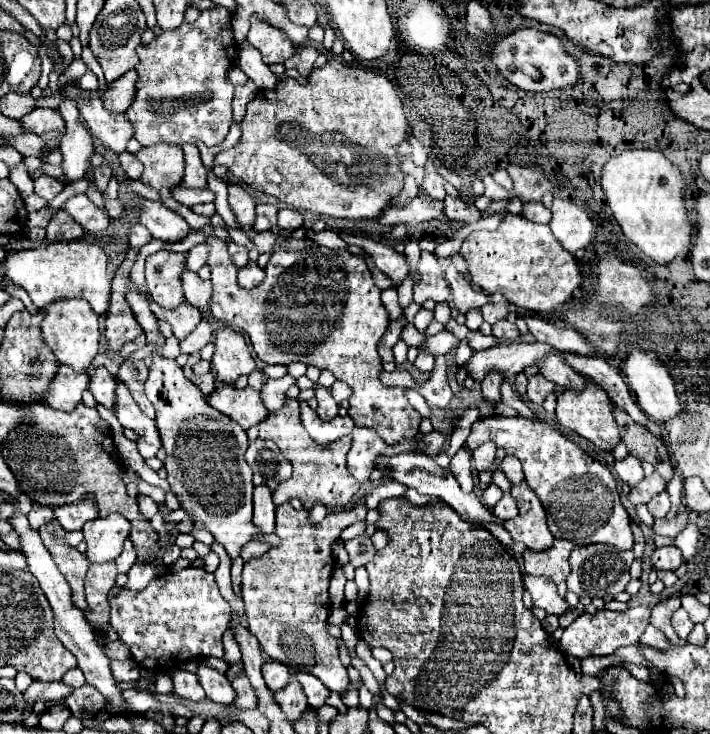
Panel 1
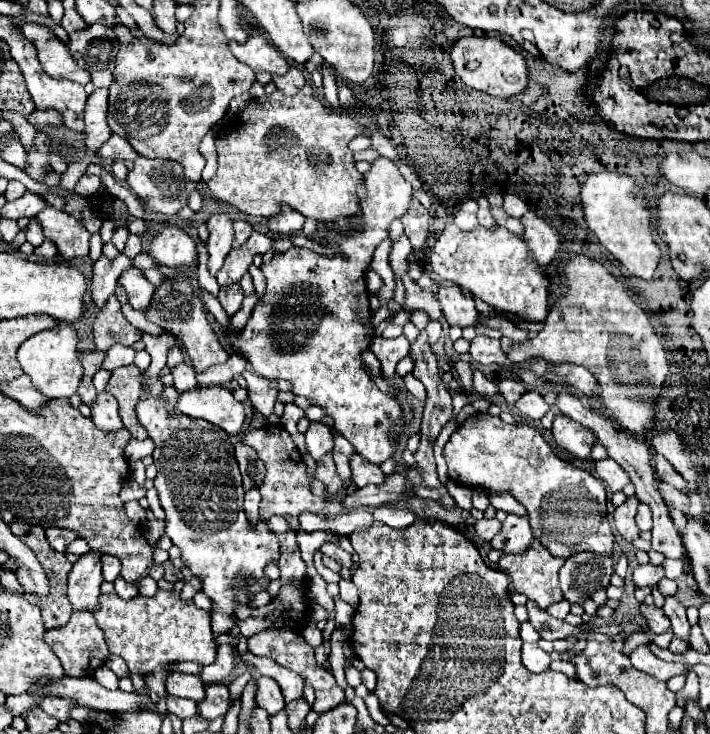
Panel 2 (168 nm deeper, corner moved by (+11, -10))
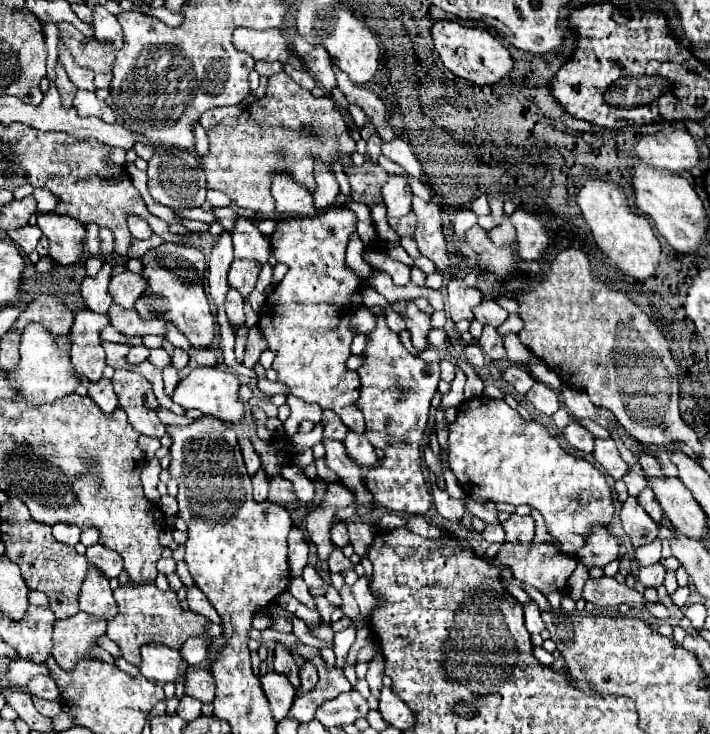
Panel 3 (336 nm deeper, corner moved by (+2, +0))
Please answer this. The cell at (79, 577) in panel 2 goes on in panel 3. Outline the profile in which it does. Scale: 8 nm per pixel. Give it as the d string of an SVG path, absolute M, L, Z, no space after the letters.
M94 566L88 570L88 576L82 584L80 610L102 620L110 620L118 614L118 604L108 586L108 578Z

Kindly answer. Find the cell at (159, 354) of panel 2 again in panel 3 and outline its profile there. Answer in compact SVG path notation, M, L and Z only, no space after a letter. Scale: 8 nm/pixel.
M160 408L158 418L160 418L166 426L188 426L188 424L192 424L186 416L176 416L174 412L170 412L170 410L166 410L166 408Z

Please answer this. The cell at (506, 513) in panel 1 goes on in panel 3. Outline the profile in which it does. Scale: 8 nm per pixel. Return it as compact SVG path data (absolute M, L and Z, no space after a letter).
M496 524L496 526L486 526L486 530L482 532L482 536L484 536L484 540L486 542L496 542L496 544L502 544L504 542L504 530L502 530L502 526L500 524Z

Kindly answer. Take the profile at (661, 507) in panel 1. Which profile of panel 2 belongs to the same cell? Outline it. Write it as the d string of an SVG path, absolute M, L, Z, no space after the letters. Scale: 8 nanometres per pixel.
M639 504L639 510L637 510L637 526L641 532L647 532L651 530L651 510L647 504Z

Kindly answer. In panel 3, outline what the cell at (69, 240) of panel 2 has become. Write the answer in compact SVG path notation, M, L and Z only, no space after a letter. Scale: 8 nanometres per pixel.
M40 214L38 216L38 228L48 238L48 256L62 266L74 264L80 260L80 256L86 252L84 236L86 228L70 218L70 216L58 216L58 214Z

